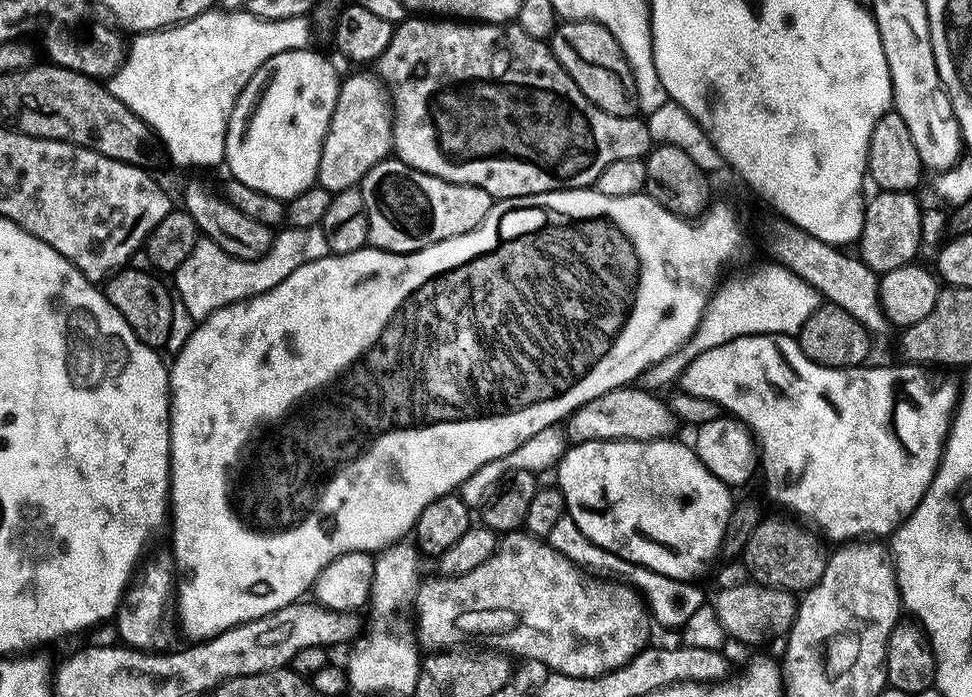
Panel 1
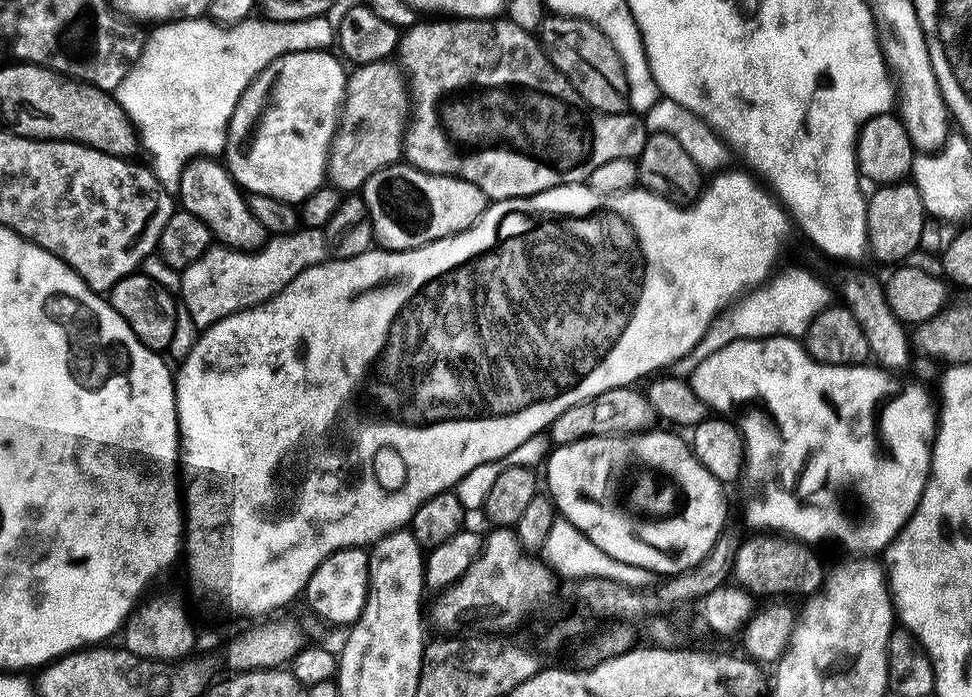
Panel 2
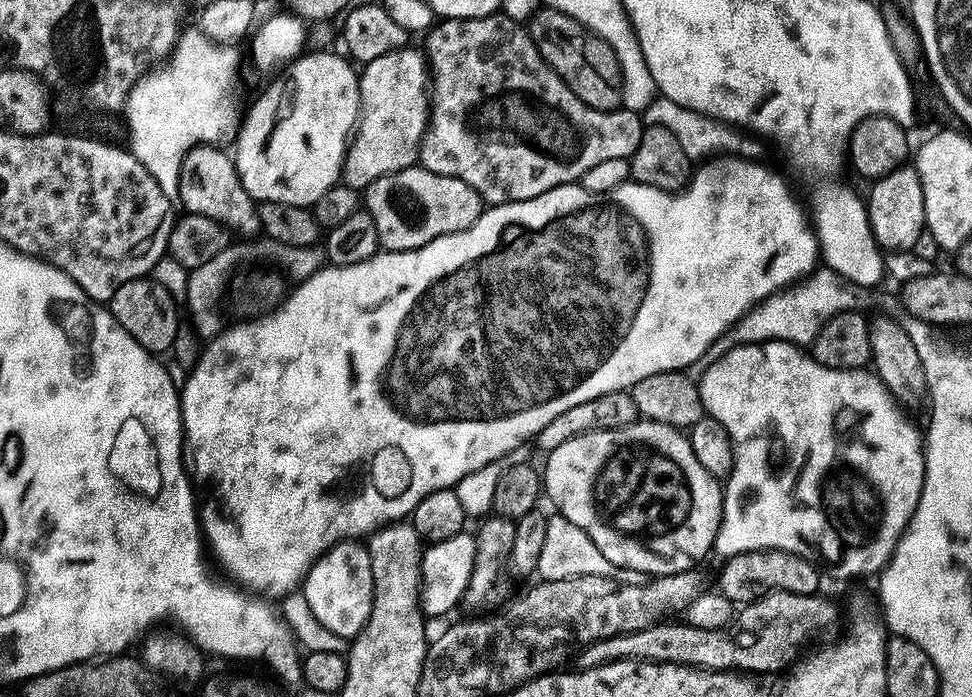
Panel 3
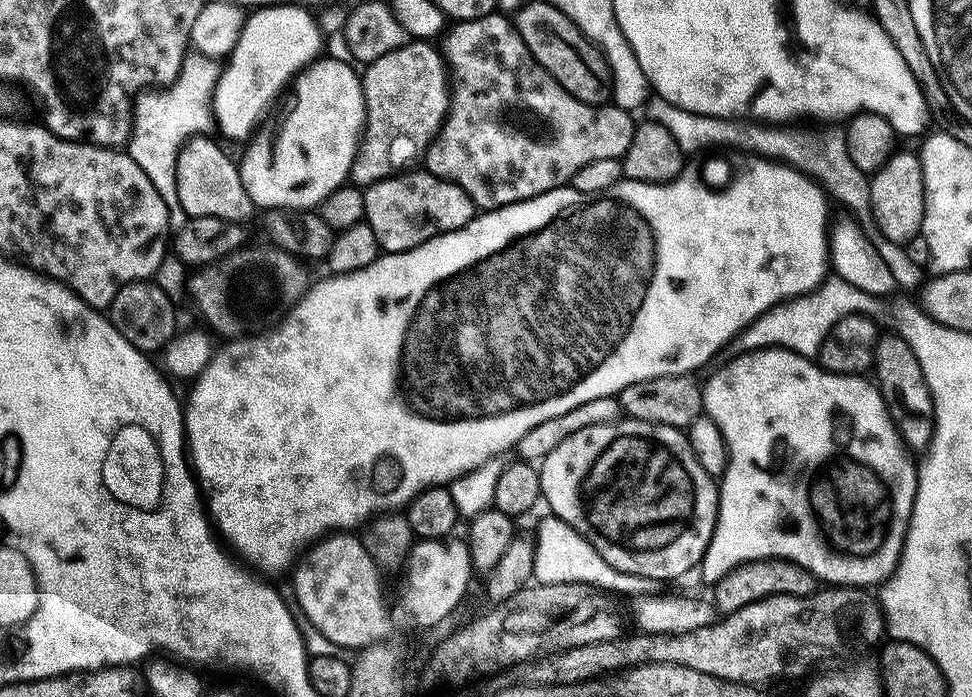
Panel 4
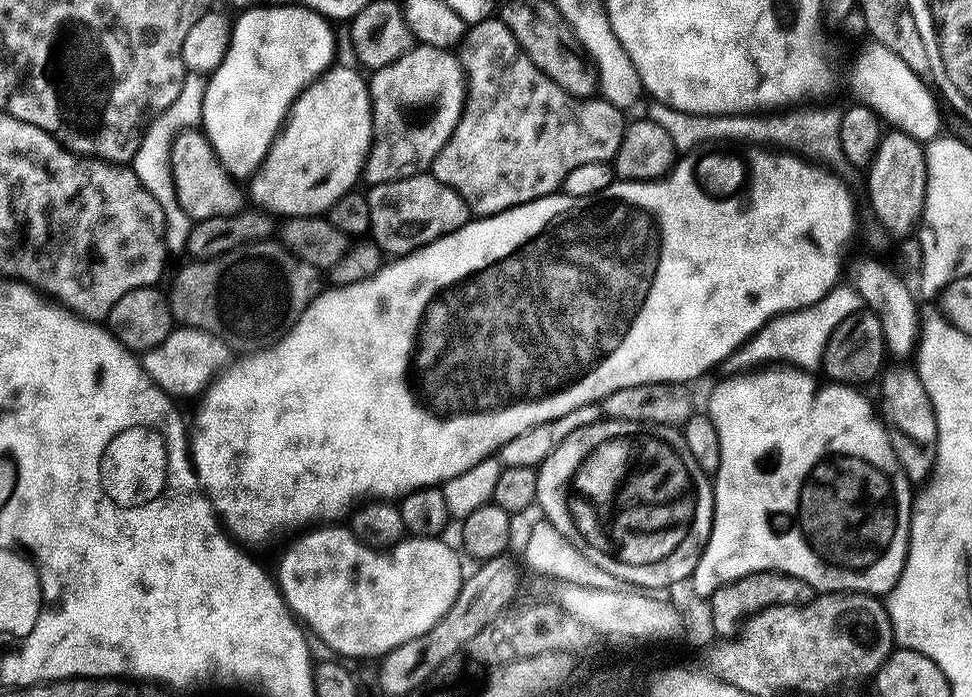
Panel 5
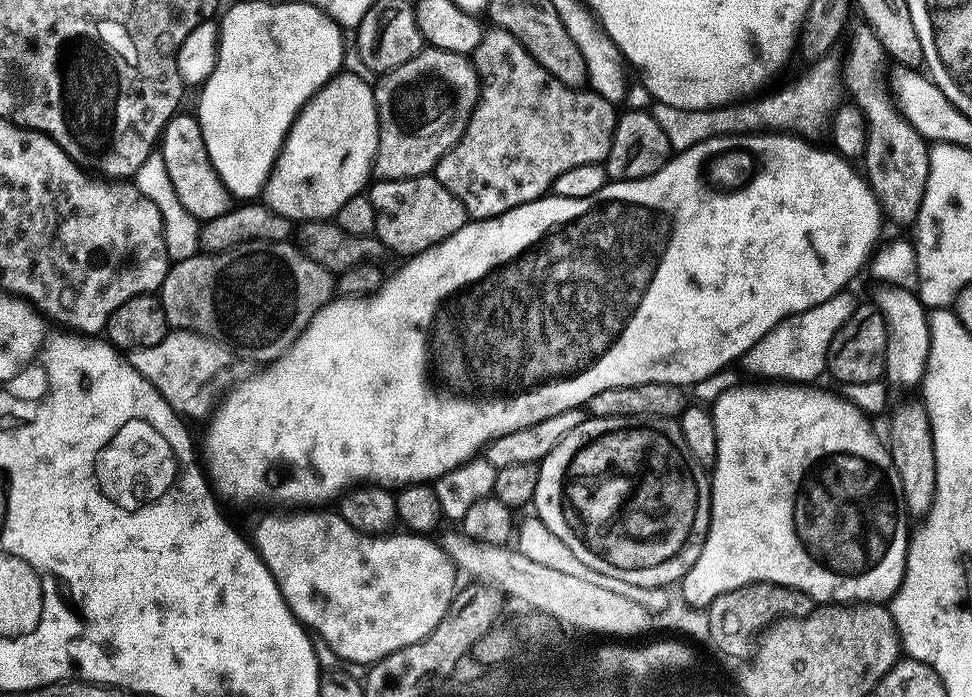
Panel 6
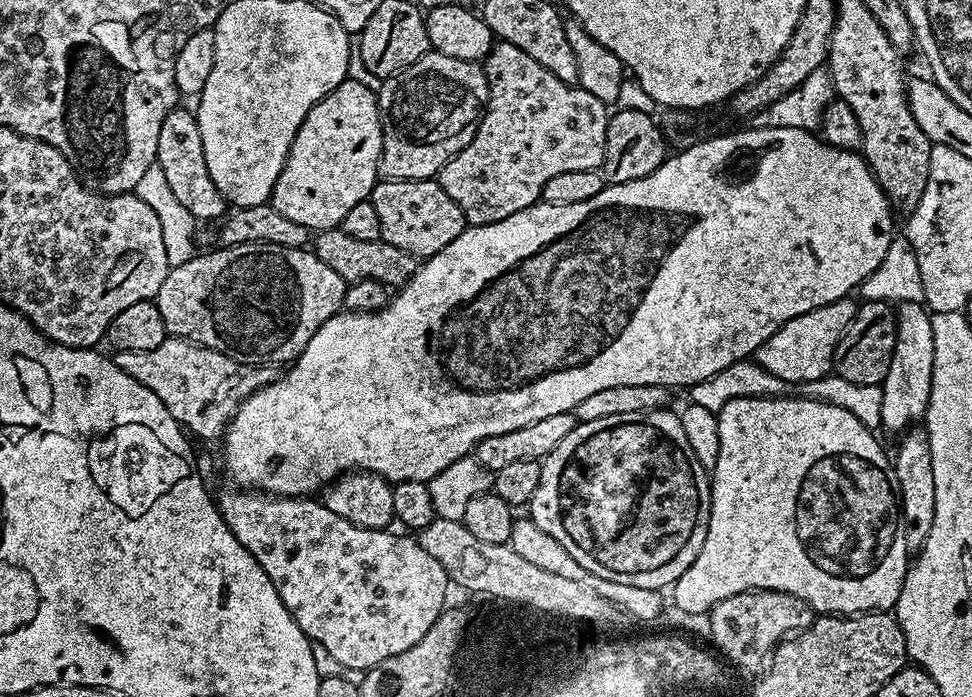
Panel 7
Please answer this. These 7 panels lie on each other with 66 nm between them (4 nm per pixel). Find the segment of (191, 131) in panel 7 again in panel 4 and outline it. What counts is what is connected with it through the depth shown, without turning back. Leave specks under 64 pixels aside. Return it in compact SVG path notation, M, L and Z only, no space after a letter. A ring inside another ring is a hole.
M207 135L193 136L180 149L176 159L178 202L182 202L185 217L209 216L231 224L247 225L254 213L254 205L240 175L237 161L231 160Z

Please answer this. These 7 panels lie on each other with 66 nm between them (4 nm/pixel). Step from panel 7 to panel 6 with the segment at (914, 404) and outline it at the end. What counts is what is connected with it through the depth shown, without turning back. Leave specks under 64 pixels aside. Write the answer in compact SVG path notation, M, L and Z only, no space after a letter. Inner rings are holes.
M880 286L880 289L870 296L870 300L888 323L886 362L884 363L887 379L894 380L898 384L919 385L923 381L924 368L928 364L929 313L920 303L917 293L907 287Z

